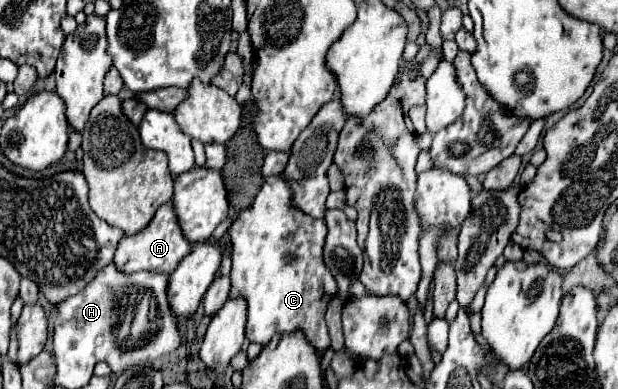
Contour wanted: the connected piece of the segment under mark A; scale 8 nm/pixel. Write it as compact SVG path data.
M169 202L163 204L157 214L153 216L153 220L149 222L149 226L145 230L141 230L139 234L133 236L125 236L115 252L113 264L117 270L125 272L125 274L133 274L133 272L141 272L141 270L151 270L151 272L159 272L159 274L171 274L179 260L189 254L191 244L185 242L181 230L177 230L177 218L173 218L173 210L169 210Z

